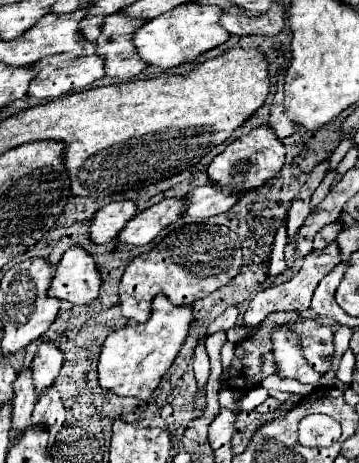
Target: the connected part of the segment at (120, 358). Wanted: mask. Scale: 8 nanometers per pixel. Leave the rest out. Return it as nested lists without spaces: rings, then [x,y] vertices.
[[[163,294],[155,296],[151,318],[145,324],[137,326],[123,326],[113,330],[99,356],[99,382],[105,390],[111,390],[117,396],[133,396],[139,400],[147,400],[155,388],[159,386],[161,378],[165,376],[167,368],[177,358],[189,326],[193,322],[193,308],[191,306],[175,306],[163,298]]]

